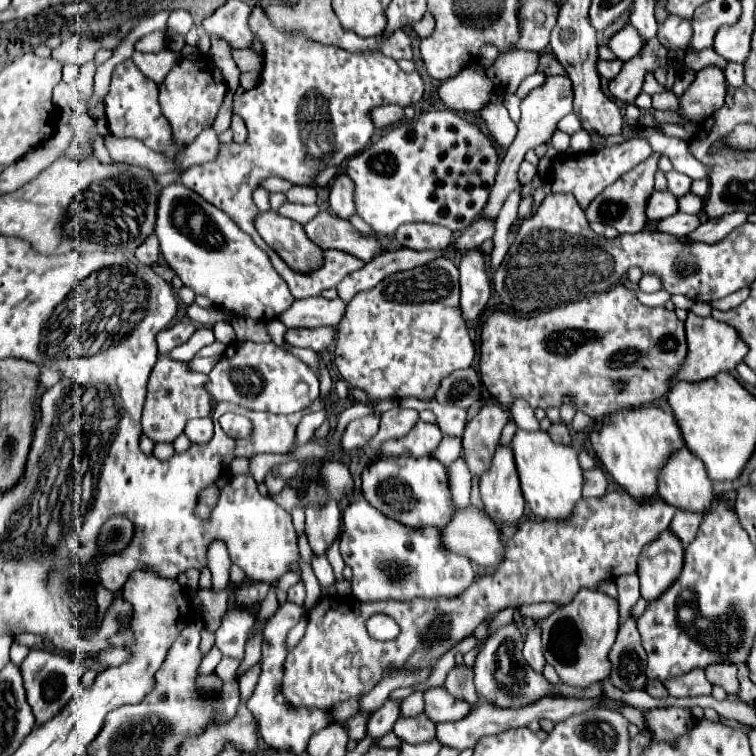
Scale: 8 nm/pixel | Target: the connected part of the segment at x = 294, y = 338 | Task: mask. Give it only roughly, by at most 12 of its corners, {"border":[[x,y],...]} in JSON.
{"border":[[288,329],[284,339],[316,353],[330,349],[336,331]]}

